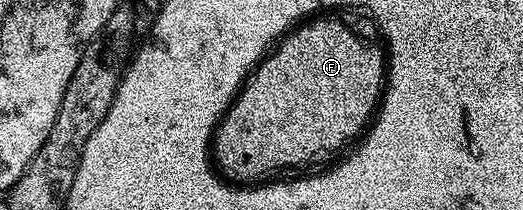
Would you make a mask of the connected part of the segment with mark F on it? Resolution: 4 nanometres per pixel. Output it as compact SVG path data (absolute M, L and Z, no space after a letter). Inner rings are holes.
M321 18L294 27L257 65L256 75L277 76L277 80L250 79L229 105L229 111L222 116L213 133L211 156L226 181L257 182L272 177L269 175L280 168L309 164L328 152L339 151L344 144L352 145L366 131L383 95L386 57L382 49L380 52L367 41L360 40L347 25L337 20L317 19Z

